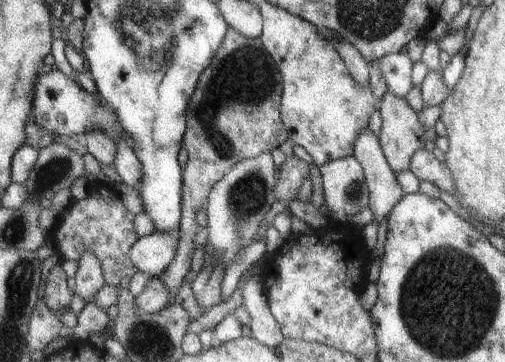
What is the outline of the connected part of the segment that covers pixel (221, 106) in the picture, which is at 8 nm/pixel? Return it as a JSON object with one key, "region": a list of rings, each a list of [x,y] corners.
{"region":[[[229,26],[214,59],[216,61],[204,69],[204,77],[199,77],[187,107],[184,147],[188,152],[188,160],[183,173],[182,219],[179,225],[181,238],[177,256],[161,277],[166,287],[169,287],[169,305],[175,303],[177,289],[190,269],[194,254],[193,241],[199,229],[195,215],[208,204],[211,189],[236,164],[271,152],[290,136],[282,114],[283,74],[260,37],[246,37]]]}

